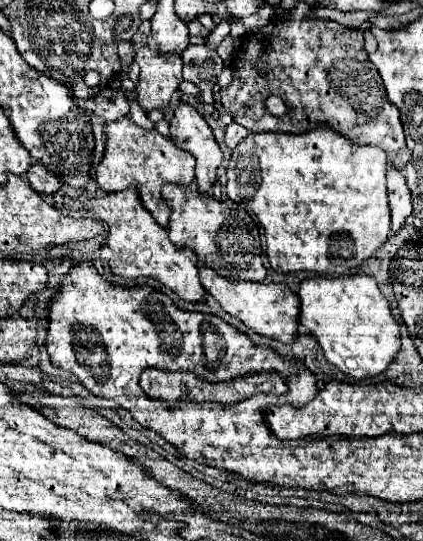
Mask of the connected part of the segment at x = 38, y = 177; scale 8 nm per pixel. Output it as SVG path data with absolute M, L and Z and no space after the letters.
M34 163L26 173L30 187L42 195L54 195L60 189L60 183L54 179L54 175L46 175L46 171L42 171L42 167L36 167L36 165L38 163Z

